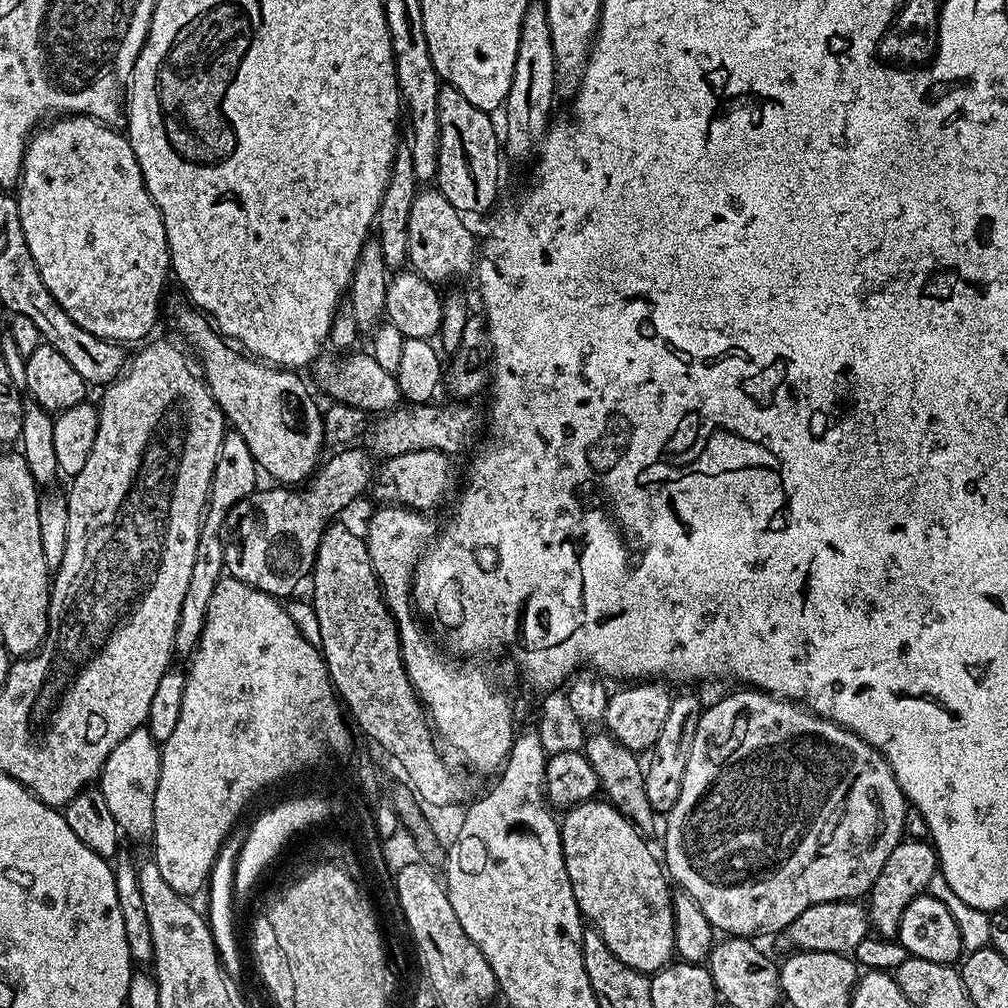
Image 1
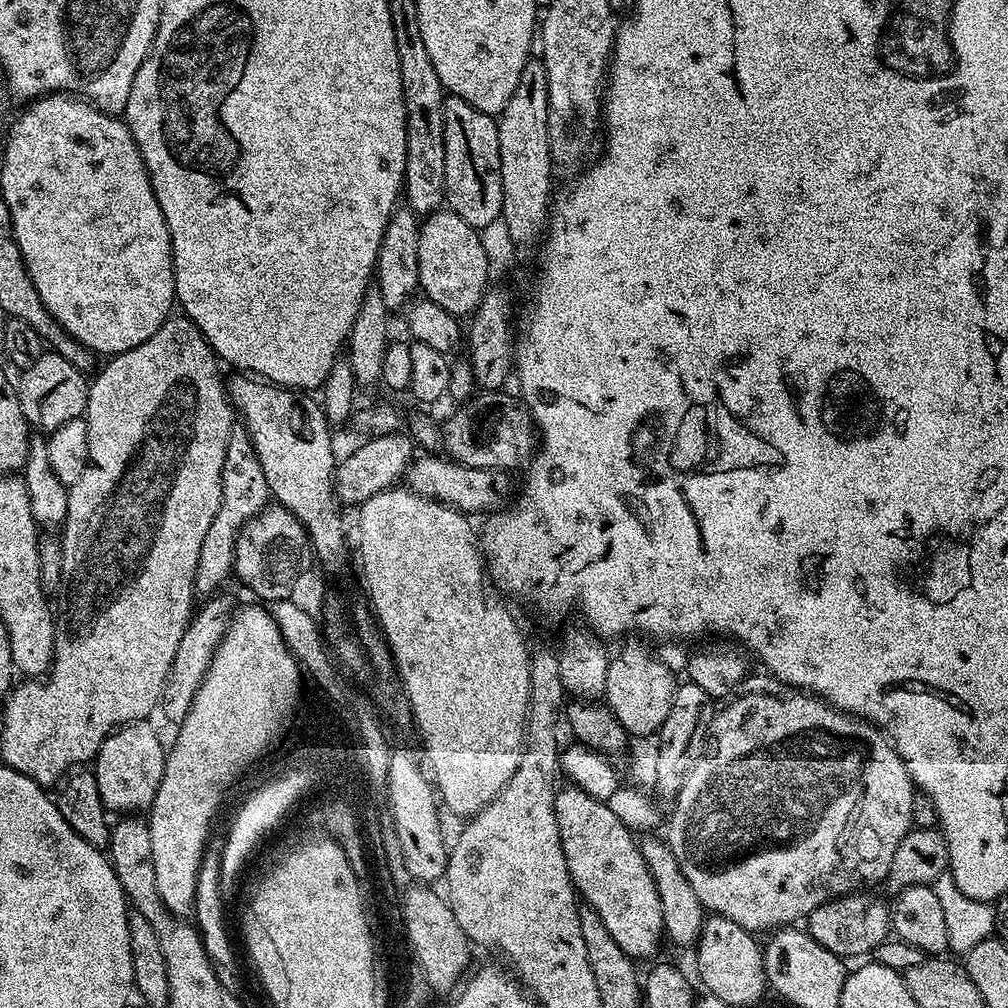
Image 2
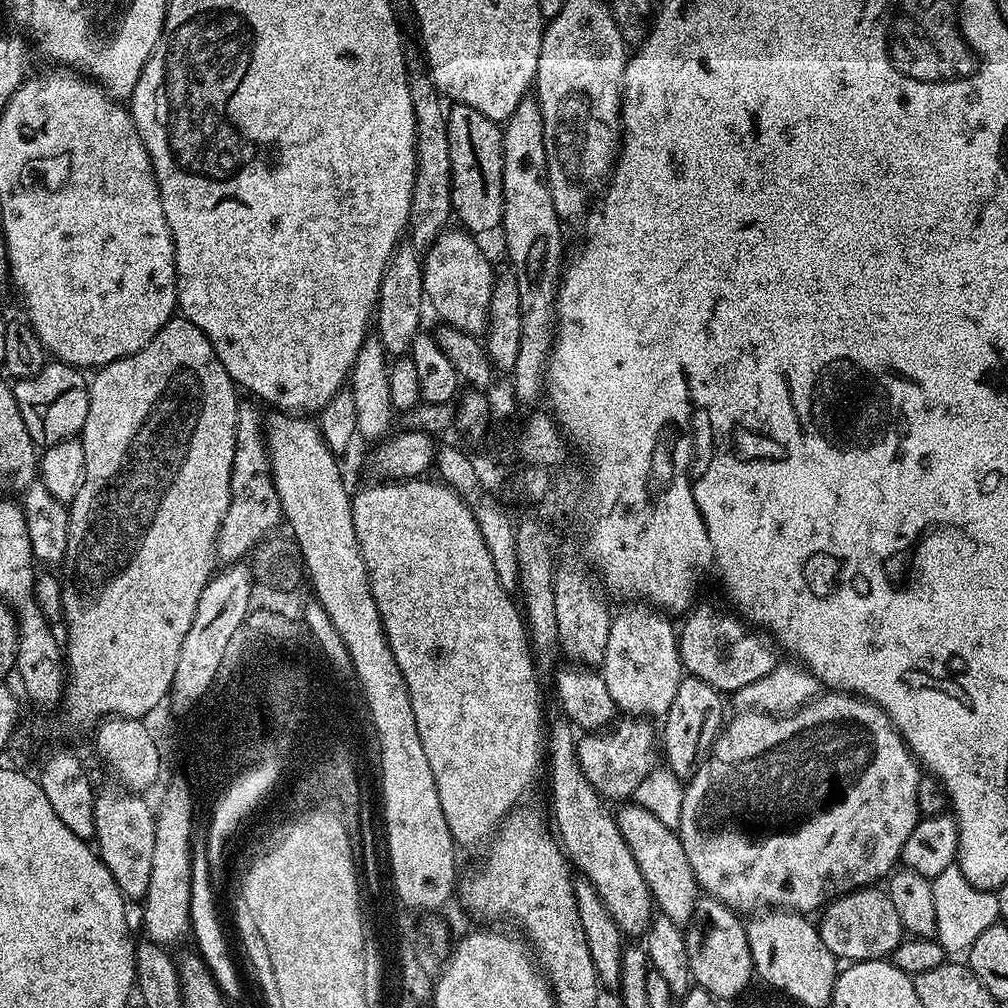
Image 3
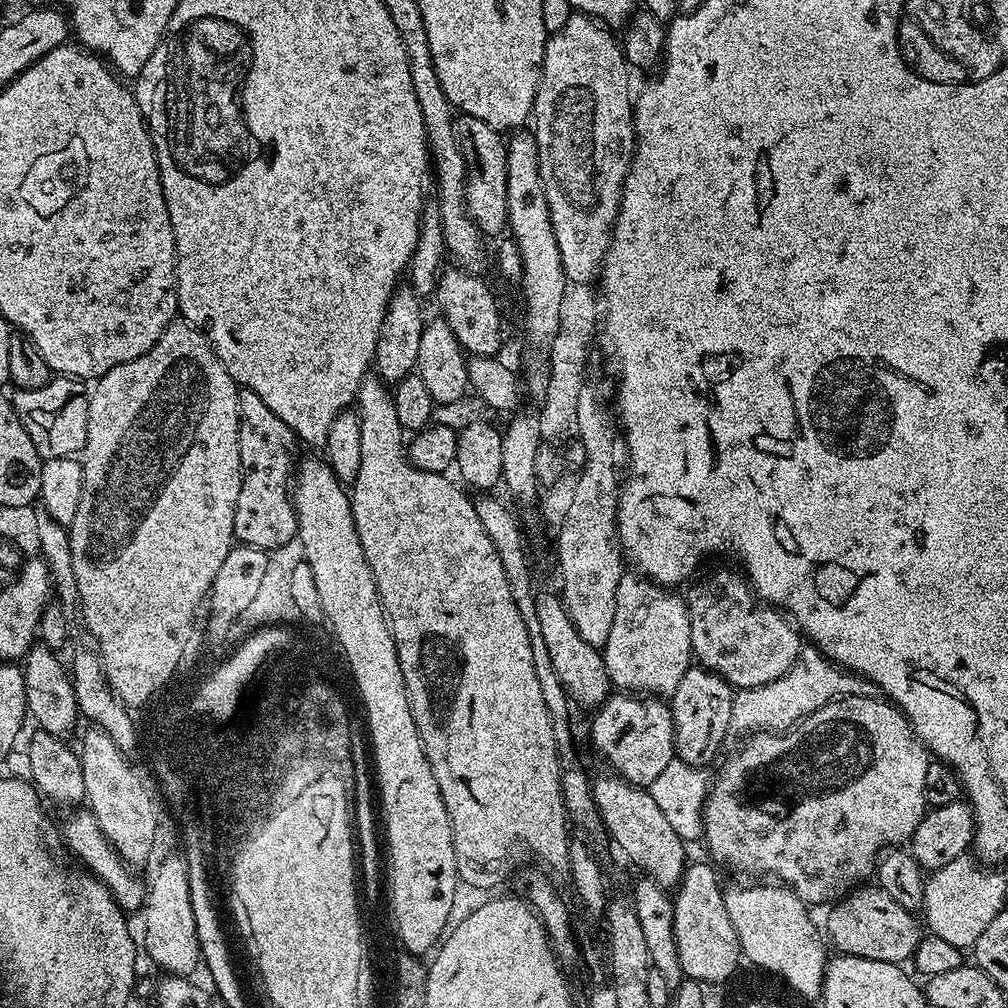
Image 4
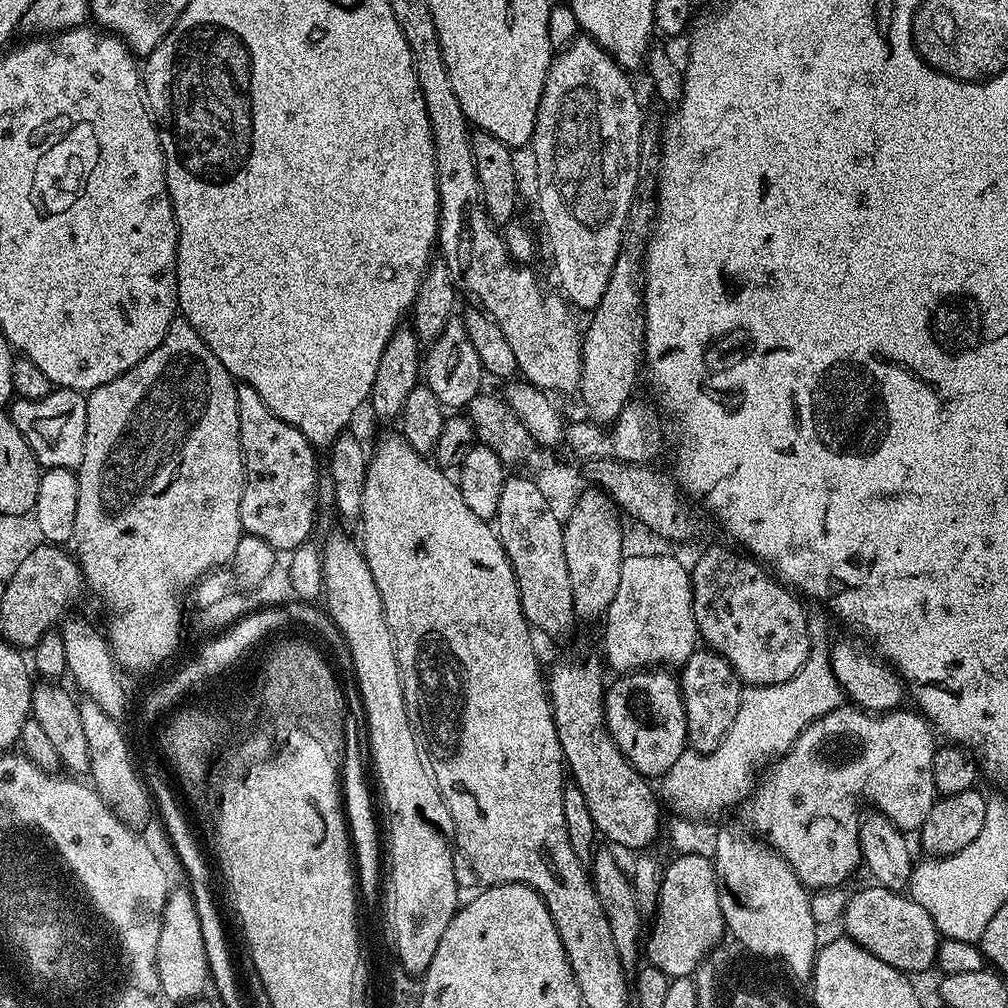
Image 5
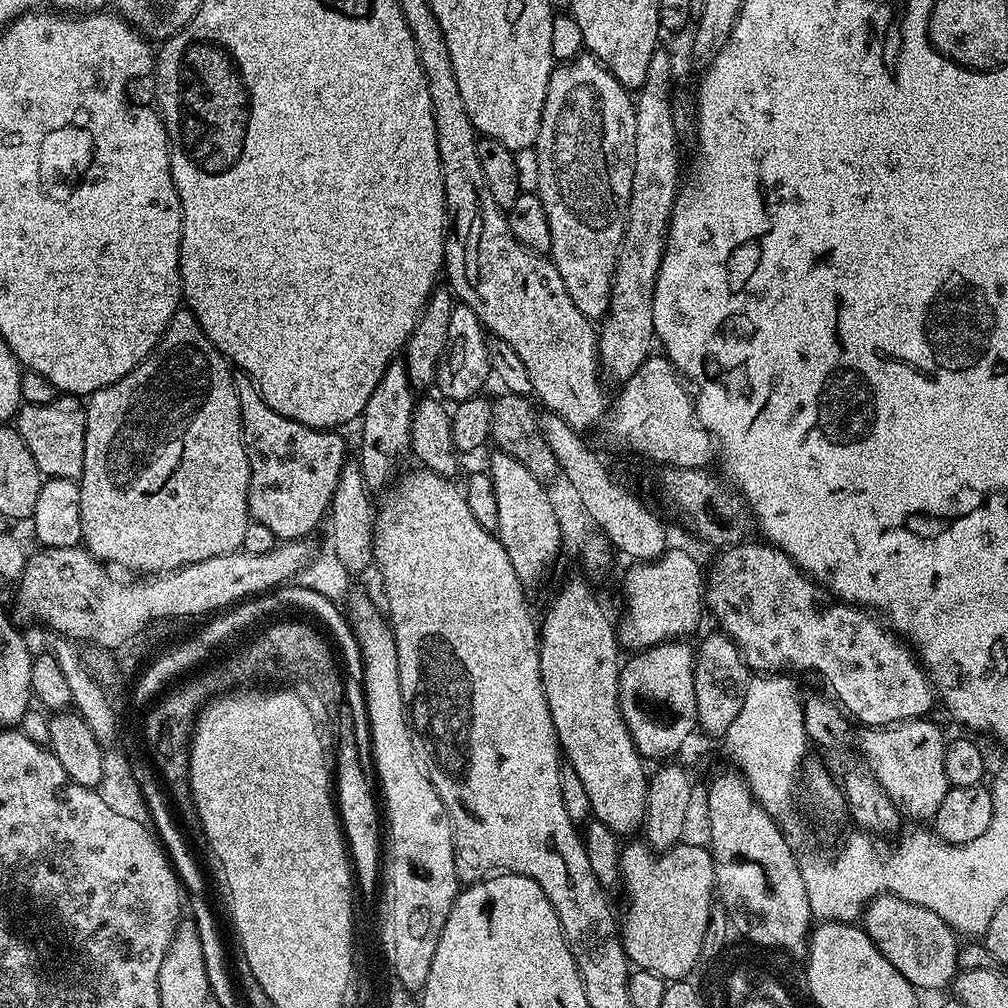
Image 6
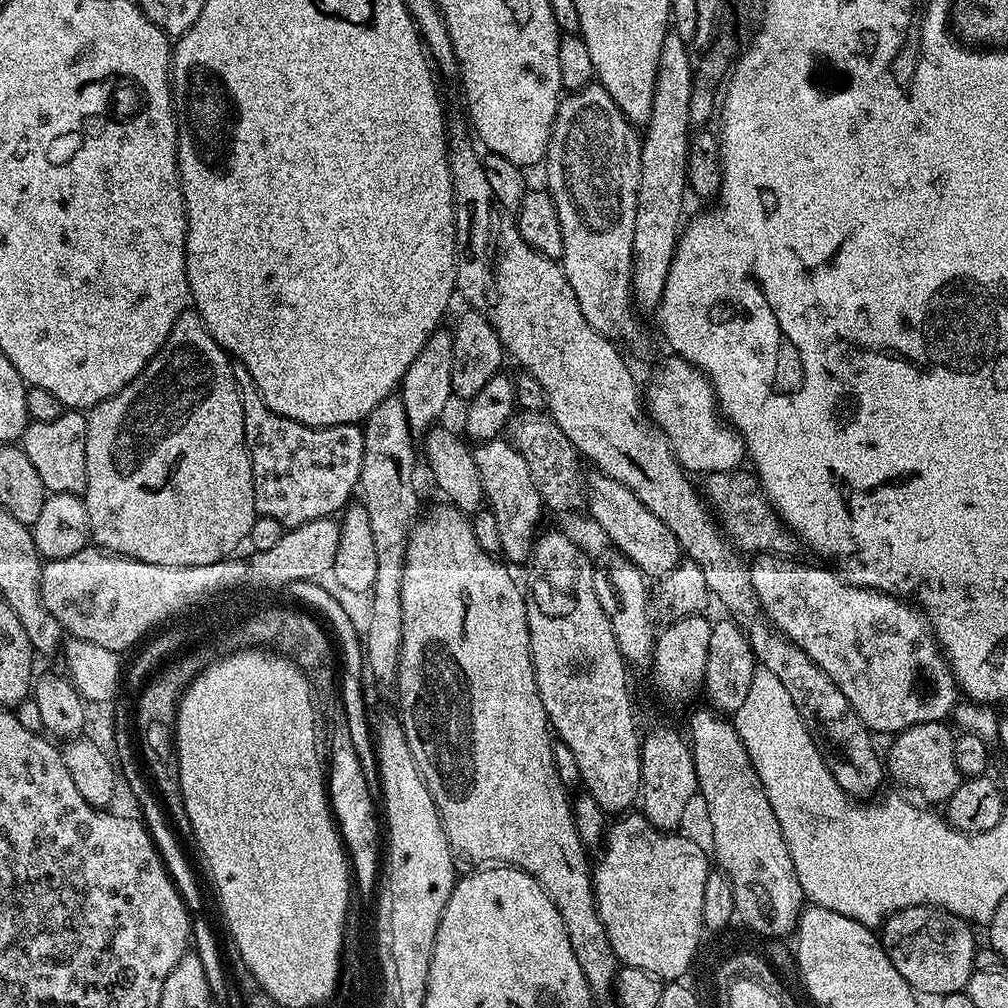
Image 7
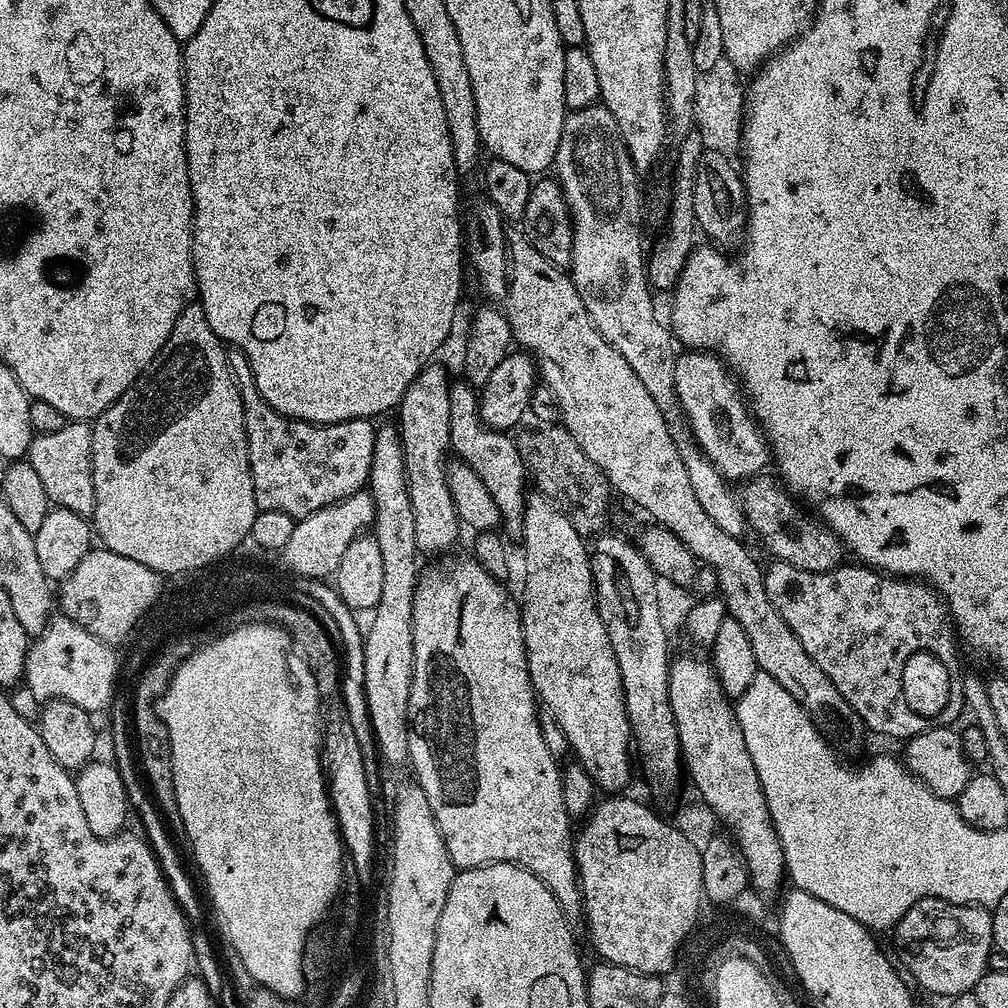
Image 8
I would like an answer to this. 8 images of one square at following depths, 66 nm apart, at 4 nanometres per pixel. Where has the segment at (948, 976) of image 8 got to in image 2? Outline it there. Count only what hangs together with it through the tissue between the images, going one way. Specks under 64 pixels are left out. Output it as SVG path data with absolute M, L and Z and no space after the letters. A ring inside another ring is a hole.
M853 894L839 896L837 900L818 906L806 918L806 930L812 935L812 940L836 956L864 956L875 953L876 947L890 936L890 908L887 903L875 900L872 894Z

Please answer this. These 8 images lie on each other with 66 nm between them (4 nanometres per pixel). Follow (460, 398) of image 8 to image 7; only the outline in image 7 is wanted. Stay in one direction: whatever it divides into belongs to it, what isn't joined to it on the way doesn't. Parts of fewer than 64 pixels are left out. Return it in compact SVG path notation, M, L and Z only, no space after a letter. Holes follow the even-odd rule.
M504 438L477 443L472 457L482 478L487 507L494 514L494 522L498 522L503 559L512 566L527 565L542 528L540 515L545 515L546 509L544 499L538 494L538 486L534 486L534 478L530 478L530 466L526 466L526 458L522 458L522 454L518 454L518 450L514 450L514 446Z

